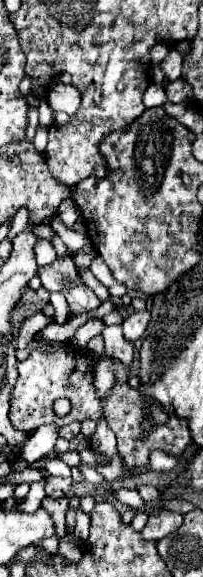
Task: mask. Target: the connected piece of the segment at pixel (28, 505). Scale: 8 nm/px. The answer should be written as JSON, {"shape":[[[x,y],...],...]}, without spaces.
{"shape":[[[46,478],[30,484],[28,494],[22,498],[22,502],[16,502],[16,508],[22,508],[24,512],[36,512],[36,508],[40,508],[40,504],[42,504],[42,498],[46,496],[44,494],[44,484],[46,484]]]}

